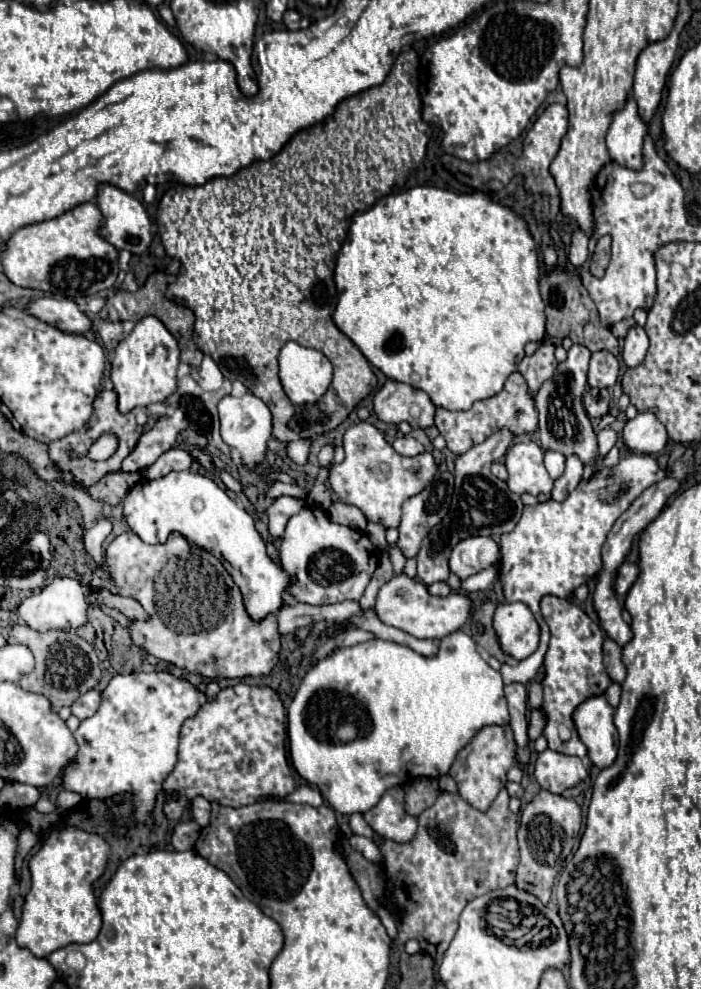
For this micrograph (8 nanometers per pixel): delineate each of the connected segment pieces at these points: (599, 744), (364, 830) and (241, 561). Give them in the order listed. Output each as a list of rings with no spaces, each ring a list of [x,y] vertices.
[[[598,695],[598,697],[590,697],[586,699],[582,705],[578,705],[578,709],[574,711],[574,723],[576,723],[576,729],[578,729],[578,735],[582,739],[582,743],[588,747],[588,757],[590,761],[598,767],[598,769],[606,769],[608,765],[614,763],[616,759],[616,741],[614,741],[614,735],[618,735],[614,723],[612,723],[612,717],[614,717],[614,709],[610,707],[610,703],[606,701],[604,695]]]
[[[354,813],[354,815],[350,817],[350,829],[352,829],[354,833],[358,833],[358,835],[366,835],[366,837],[372,837],[372,839],[380,839],[378,835],[374,835],[374,833],[370,831],[370,827],[366,825],[366,821],[362,821],[360,813]]]
[[[178,471],[154,481],[142,479],[124,497],[124,517],[130,529],[144,543],[156,543],[158,531],[160,541],[164,541],[172,531],[180,531],[190,543],[222,557],[226,571],[242,591],[246,611],[252,619],[260,621],[284,605],[282,595],[286,591],[284,587],[290,585],[290,577],[268,557],[266,543],[256,531],[254,519],[240,509],[210,477]]]

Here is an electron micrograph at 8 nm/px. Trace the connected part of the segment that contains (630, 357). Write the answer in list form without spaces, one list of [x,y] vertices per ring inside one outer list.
[[[634,325],[628,329],[622,345],[622,359],[628,367],[636,367],[642,363],[648,351],[648,337],[640,325]]]

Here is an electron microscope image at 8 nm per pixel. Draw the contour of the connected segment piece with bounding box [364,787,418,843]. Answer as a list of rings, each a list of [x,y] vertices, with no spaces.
[[[392,787],[388,789],[378,805],[374,809],[364,813],[364,819],[368,825],[380,833],[382,837],[398,843],[406,843],[414,839],[416,833],[416,819],[410,817],[404,811],[404,789],[402,787]]]

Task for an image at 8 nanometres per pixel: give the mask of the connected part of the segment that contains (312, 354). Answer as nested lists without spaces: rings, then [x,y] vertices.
[[[288,341],[280,351],[280,379],[294,405],[316,403],[332,383],[332,363],[322,351]]]

